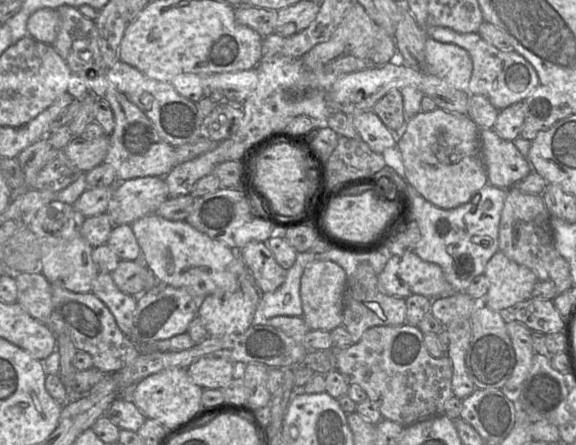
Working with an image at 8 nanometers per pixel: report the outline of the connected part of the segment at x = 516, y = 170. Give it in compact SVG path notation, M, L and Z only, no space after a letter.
M494 129L480 130L480 142L488 184L510 189L533 170L514 143L502 139Z

